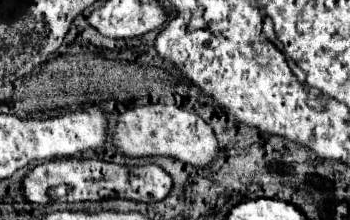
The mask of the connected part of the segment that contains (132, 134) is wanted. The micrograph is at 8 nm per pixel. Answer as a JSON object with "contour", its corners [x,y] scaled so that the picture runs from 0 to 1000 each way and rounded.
{"contour":[[[423,473],[360,500],[326,582],[326,664],[337,691],[377,718],[457,700],[571,764],[600,755],[623,718],[623,636],[611,591],[566,518],[480,473]]]}

